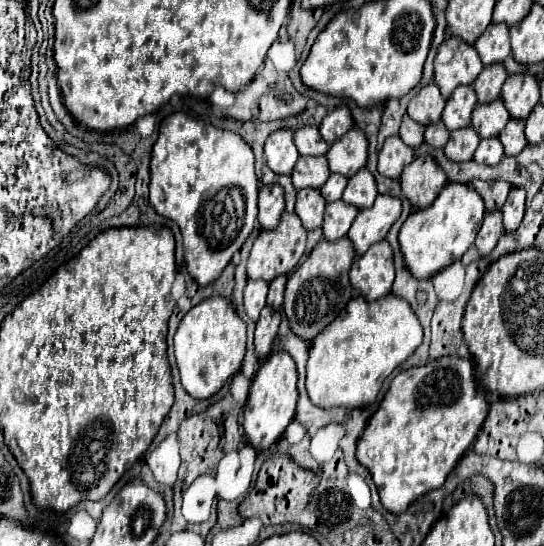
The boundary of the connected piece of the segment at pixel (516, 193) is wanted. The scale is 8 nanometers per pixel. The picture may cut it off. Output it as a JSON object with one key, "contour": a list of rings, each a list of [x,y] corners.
{"contour":[[[512,188],[508,194],[506,204],[502,206],[502,214],[504,214],[504,228],[508,232],[516,230],[524,218],[524,210],[526,210],[526,192],[524,188]]]}

